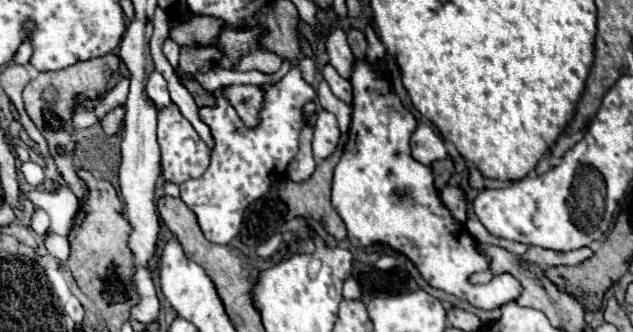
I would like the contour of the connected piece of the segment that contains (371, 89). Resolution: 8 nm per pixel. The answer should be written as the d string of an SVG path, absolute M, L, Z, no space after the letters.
M357 60L353 68L353 120L349 128L349 142L345 146L345 152L335 166L333 174L333 190L331 190L331 202L341 220L347 226L347 238L355 248L363 248L375 242L389 244L393 250L405 254L421 272L421 276L439 290L445 290L449 294L455 294L459 298L465 298L469 304L493 310L501 308L507 302L513 302L521 294L521 286L513 276L495 276L487 284L471 284L469 276L475 272L483 272L489 266L489 258L481 256L475 248L475 240L467 232L465 226L457 224L451 216L451 212L441 204L441 198L433 186L433 172L429 166L417 164L409 156L409 138L413 130L417 128L417 120L411 112L407 112L393 92L393 86L389 80L383 78L385 66L373 66L367 60Z

